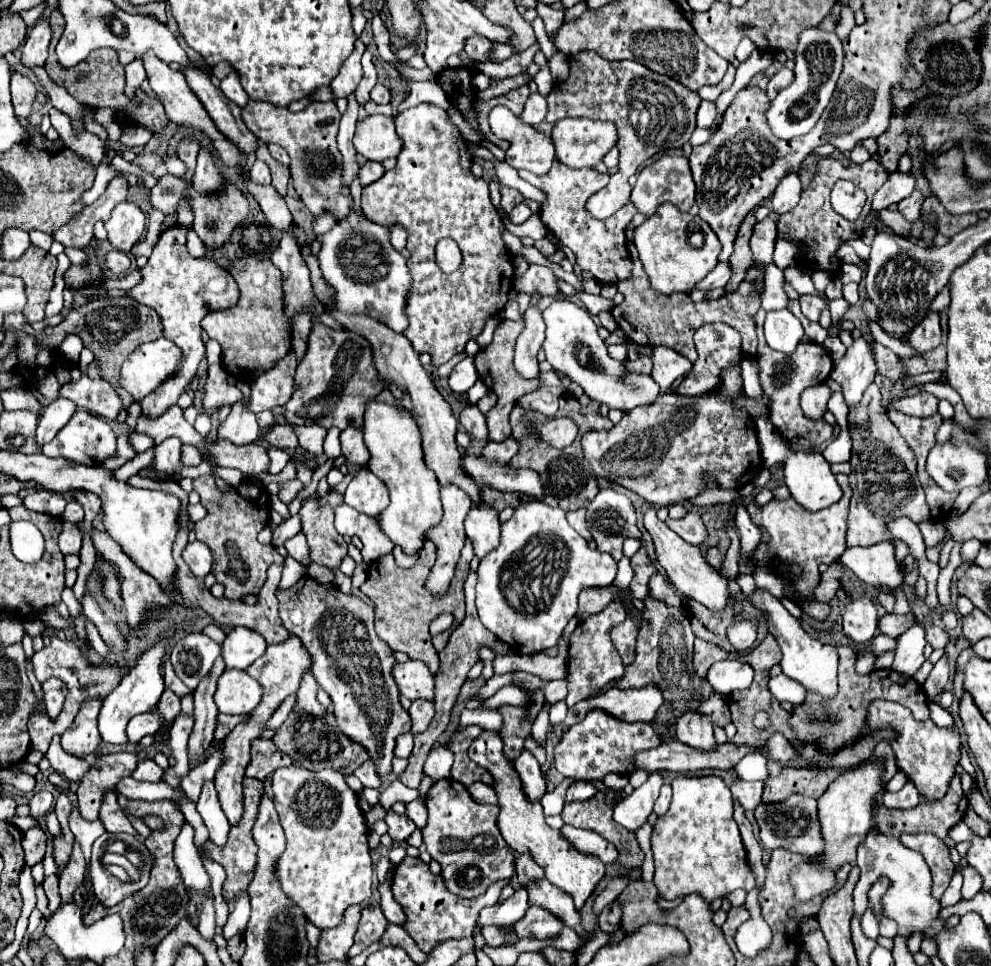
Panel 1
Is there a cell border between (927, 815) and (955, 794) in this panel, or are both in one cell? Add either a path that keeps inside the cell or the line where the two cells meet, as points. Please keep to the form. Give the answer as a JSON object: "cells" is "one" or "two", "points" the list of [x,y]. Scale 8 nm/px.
{"cells":"one","points":[[943,812]]}

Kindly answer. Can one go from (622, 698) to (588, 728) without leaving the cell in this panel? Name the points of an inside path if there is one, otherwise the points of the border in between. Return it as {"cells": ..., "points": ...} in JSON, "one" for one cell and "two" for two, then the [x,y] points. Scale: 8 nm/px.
{"cells":"two","points":[[568,728],[580,723],[589,714],[589,711],[593,711],[593,709],[600,709],[606,714],[615,716],[617,719],[627,723],[651,723]]}

